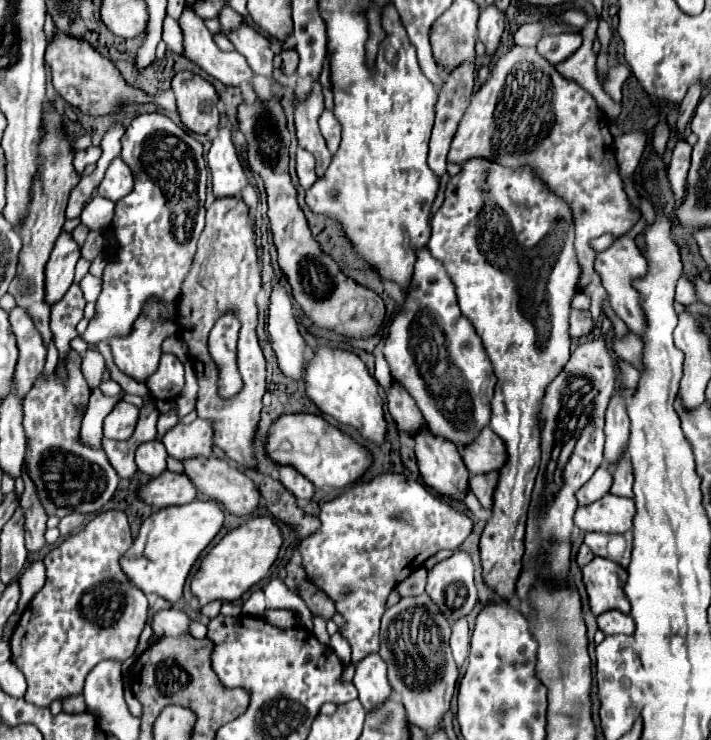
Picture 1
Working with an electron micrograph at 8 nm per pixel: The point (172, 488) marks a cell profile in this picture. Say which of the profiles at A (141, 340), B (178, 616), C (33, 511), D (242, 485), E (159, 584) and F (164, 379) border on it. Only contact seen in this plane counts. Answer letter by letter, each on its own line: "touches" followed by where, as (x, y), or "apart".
A: apart
B: apart
C: apart
D: touches (191, 483)
E: touches (175, 505)
F: apart

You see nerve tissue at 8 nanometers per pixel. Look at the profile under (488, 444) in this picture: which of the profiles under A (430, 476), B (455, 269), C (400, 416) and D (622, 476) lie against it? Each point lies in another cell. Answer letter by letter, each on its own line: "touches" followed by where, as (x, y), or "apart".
A: touches (463, 461)
B: touches (503, 443)
C: apart
D: apart

